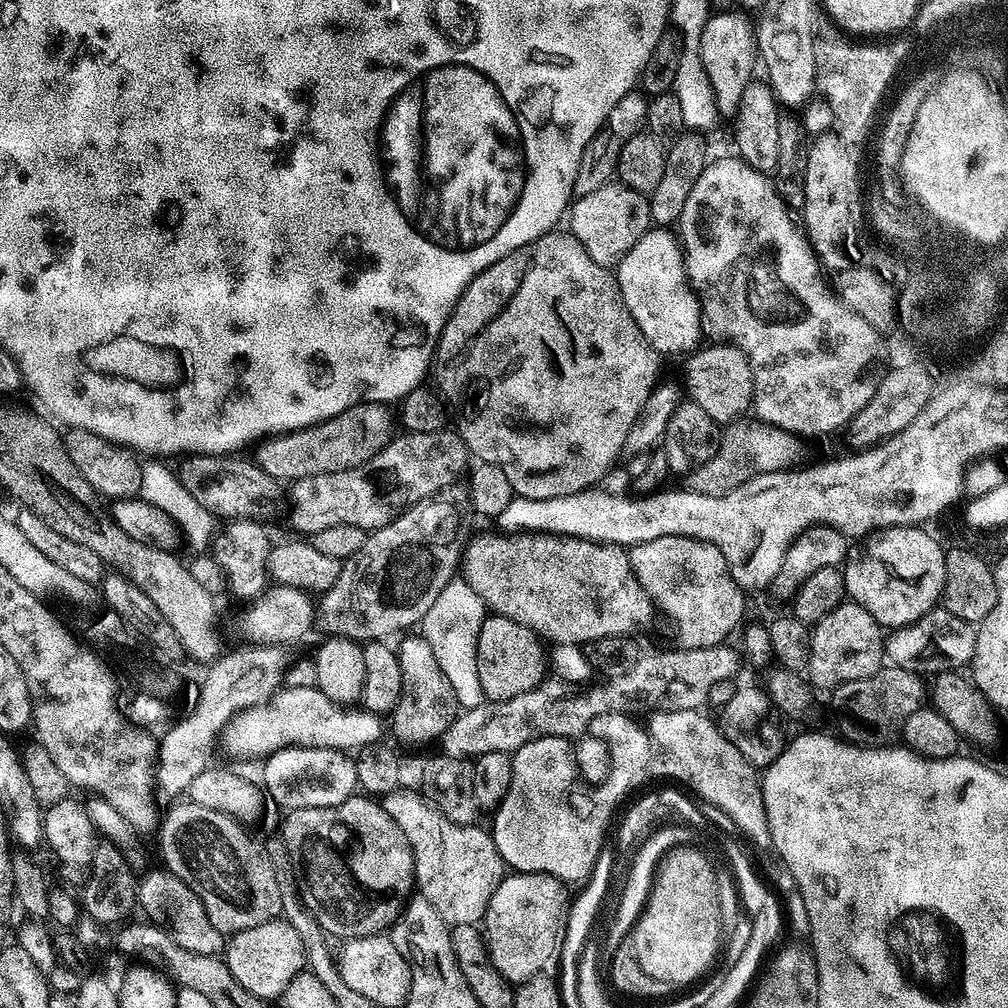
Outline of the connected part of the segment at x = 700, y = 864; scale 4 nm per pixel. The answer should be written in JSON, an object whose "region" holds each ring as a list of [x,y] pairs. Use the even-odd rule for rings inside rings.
{"region":[[[679,846],[672,849],[659,863],[658,871],[652,882],[651,892],[639,920],[630,932],[630,941],[636,947],[634,960],[641,964],[642,970],[650,977],[666,980],[687,980],[695,976],[707,964],[715,948],[716,939],[722,936],[717,901],[721,891],[713,883],[713,877],[705,864],[707,855],[696,848]]]}

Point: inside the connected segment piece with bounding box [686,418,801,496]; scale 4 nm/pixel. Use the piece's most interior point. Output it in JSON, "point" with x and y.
{"point":[747,447]}

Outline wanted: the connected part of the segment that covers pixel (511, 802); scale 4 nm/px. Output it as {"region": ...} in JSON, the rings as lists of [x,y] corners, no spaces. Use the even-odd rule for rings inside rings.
{"region":[[[569,737],[538,738],[534,742],[526,742],[526,746],[511,753],[511,757],[510,790],[506,790],[496,805],[496,817],[490,823],[490,835],[498,854],[505,865],[516,872],[541,872],[570,882],[579,876],[587,877],[595,866],[600,848],[606,844],[604,823],[612,812],[611,802],[602,794],[588,794],[589,789],[582,785]]]}

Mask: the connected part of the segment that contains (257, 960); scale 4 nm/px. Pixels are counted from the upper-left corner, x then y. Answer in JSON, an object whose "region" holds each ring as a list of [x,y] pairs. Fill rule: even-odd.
{"region":[[[283,918],[231,933],[227,937],[222,959],[242,987],[265,1002],[279,1001],[293,977],[306,968],[302,941],[293,926]]]}

